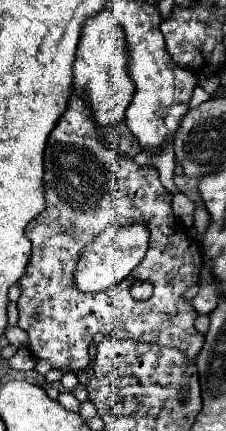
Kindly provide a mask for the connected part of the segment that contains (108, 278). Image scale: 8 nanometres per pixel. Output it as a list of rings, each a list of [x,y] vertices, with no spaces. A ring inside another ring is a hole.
[[[135,224],[121,230],[111,226],[81,252],[81,260],[75,270],[77,288],[81,292],[99,292],[123,282],[133,272],[133,268],[143,260],[147,252],[147,242],[149,242],[149,230],[143,224]]]

